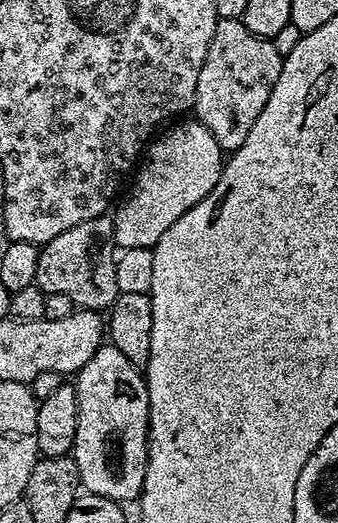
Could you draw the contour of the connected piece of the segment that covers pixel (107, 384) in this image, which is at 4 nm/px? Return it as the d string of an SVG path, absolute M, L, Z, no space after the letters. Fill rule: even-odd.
M103 345L92 353L88 365L84 365L76 372L72 383L78 402L78 416L76 417L76 441L72 458L78 470L79 484L89 494L108 497L112 501L123 505L137 500L142 493L144 473L148 461L148 441L150 440L150 414L148 413L148 389L143 372L120 349Z

